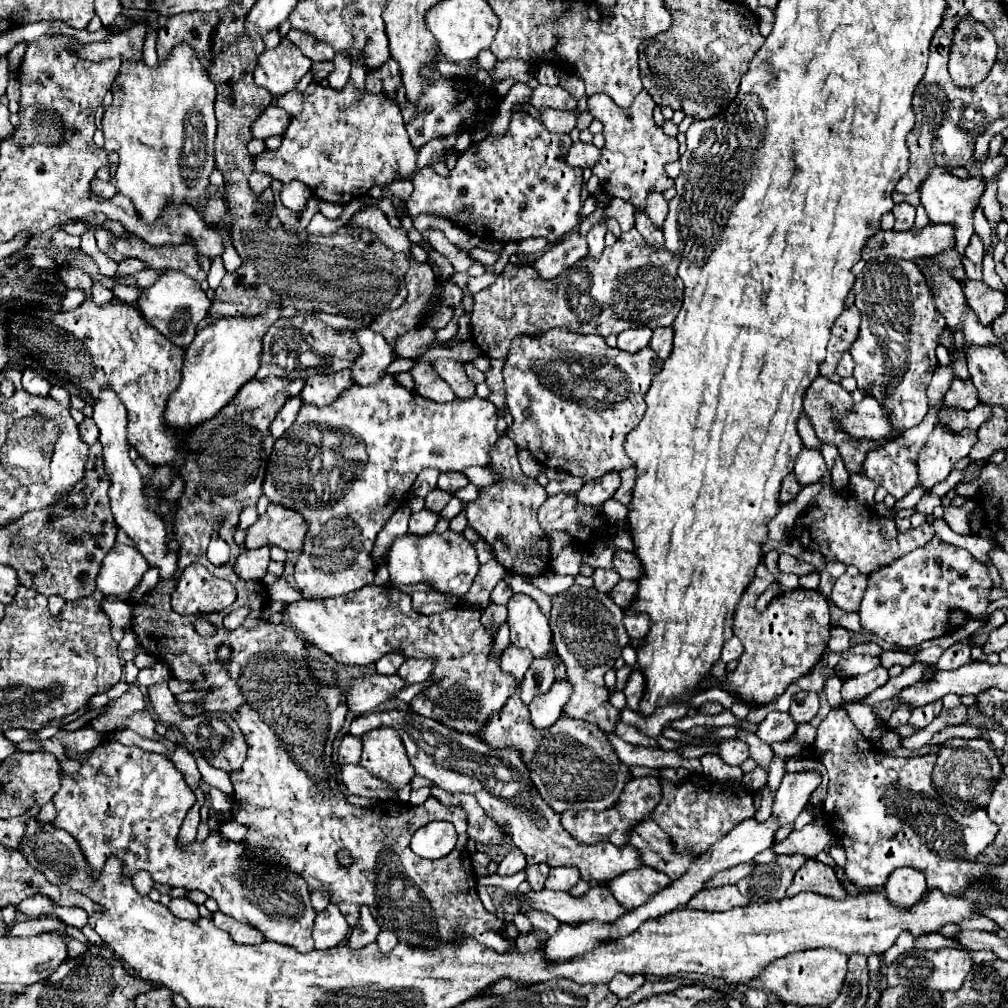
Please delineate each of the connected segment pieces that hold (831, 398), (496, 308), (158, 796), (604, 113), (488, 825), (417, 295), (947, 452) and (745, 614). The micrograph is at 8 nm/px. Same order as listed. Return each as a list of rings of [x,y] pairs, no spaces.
[[[818,377],[804,395],[804,413],[822,443],[860,443],[860,439],[848,437],[848,433],[840,433],[840,429],[836,429],[836,417],[844,417],[852,405],[852,395],[840,383],[832,383],[826,377]]]
[[[634,229],[622,233],[622,237],[612,245],[612,249],[604,249],[602,259],[594,261],[590,257],[580,259],[572,269],[564,271],[560,277],[552,281],[544,281],[536,275],[534,267],[530,265],[514,265],[508,263],[504,271],[496,277],[494,285],[482,289],[474,295],[474,313],[472,313],[472,339],[478,343],[486,357],[504,359],[508,357],[510,341],[516,335],[542,335],[554,327],[562,327],[574,333],[594,333],[608,337],[612,333],[622,333],[624,329],[644,327],[668,327],[672,325],[674,317],[680,311],[682,297],[684,297],[684,283],[676,275],[680,261],[668,249],[658,249],[648,245],[642,235]]]
[[[114,741],[113,745],[100,744],[82,763],[78,777],[62,775],[62,787],[52,799],[52,803],[56,805],[56,811],[58,811],[54,825],[66,829],[70,835],[78,839],[92,869],[100,871],[100,867],[110,855],[118,855],[124,861],[128,875],[134,875],[138,869],[146,869],[152,873],[152,879],[156,883],[168,883],[170,887],[186,887],[186,889],[204,891],[208,897],[218,901],[218,907],[222,913],[234,917],[236,921],[242,921],[260,929],[268,941],[290,945],[302,953],[308,953],[314,949],[312,923],[316,913],[312,911],[310,891],[302,877],[288,871],[264,869],[254,865],[248,859],[242,859],[240,853],[244,845],[232,843],[224,839],[220,833],[210,835],[202,845],[192,843],[186,851],[178,847],[176,837],[178,837],[180,825],[188,809],[196,803],[196,795],[186,785],[184,775],[164,755],[148,753],[140,747],[126,747],[118,741]]]
[[[640,91],[634,103],[628,109],[620,109],[608,95],[592,95],[588,99],[588,107],[592,109],[594,119],[604,123],[604,139],[606,145],[602,147],[602,159],[592,167],[594,175],[600,179],[600,187],[610,197],[620,197],[634,205],[634,209],[646,209],[646,199],[652,191],[662,193],[674,185],[664,173],[664,165],[668,161],[678,161],[678,141],[676,137],[668,137],[662,127],[656,125],[652,119],[654,101],[648,97],[648,91]]]
[[[432,785],[430,791],[436,799],[442,801],[442,805],[460,805],[460,807],[466,809],[466,813],[468,813],[468,833],[476,843],[492,845],[492,847],[498,847],[498,845],[504,843],[506,833],[500,833],[496,821],[492,821],[492,817],[488,817],[484,813],[484,809],[480,809],[476,797],[472,797],[468,793],[444,793],[436,785]]]
[[[410,259],[410,269],[404,277],[408,297],[404,305],[396,311],[382,313],[376,317],[370,325],[372,331],[378,331],[384,335],[388,345],[392,349],[396,347],[396,341],[408,333],[412,327],[418,327],[424,321],[424,309],[428,309],[428,295],[436,295],[438,289],[438,277],[432,271],[430,263],[418,263],[416,259]]]
[[[936,427],[918,457],[920,485],[930,489],[932,485],[944,481],[954,465],[970,453],[974,443],[976,433],[970,429],[956,433],[948,427]]]
[[[760,563],[754,581],[748,585],[734,615],[734,635],[740,637],[744,655],[734,673],[728,673],[726,681],[746,703],[776,701],[790,683],[810,672],[818,662],[814,661],[816,655],[824,651],[824,636],[828,636],[832,627],[828,600],[814,589],[784,591],[774,597],[762,613],[758,613],[756,599],[768,585],[770,571]]]

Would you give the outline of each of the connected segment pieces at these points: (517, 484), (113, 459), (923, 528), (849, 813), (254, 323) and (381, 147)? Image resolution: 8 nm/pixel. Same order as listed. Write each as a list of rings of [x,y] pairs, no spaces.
[[[506,433],[492,449],[490,467],[502,475],[502,481],[492,487],[484,487],[480,497],[468,503],[468,525],[474,527],[482,535],[482,539],[492,545],[498,563],[502,563],[506,569],[526,577],[540,575],[548,569],[550,543],[536,521],[536,511],[548,495],[536,479],[522,473],[516,459],[516,443]]]
[[[108,389],[100,391],[100,397],[96,399],[94,405],[94,415],[92,419],[96,421],[100,429],[100,443],[104,447],[104,469],[110,479],[110,503],[112,503],[112,513],[120,529],[124,529],[134,541],[136,549],[148,559],[150,565],[156,565],[160,571],[160,581],[170,581],[178,569],[178,553],[168,549],[166,537],[168,531],[160,517],[148,507],[144,495],[142,495],[142,475],[128,457],[128,441],[126,441],[126,409],[122,401]]]
[[[830,473],[824,475],[824,489],[808,503],[803,515],[798,517],[792,537],[796,537],[808,551],[816,549],[824,553],[830,561],[842,561],[844,565],[856,565],[862,575],[870,575],[872,571],[890,565],[896,557],[902,557],[916,547],[926,545],[934,537],[932,523],[922,523],[916,529],[906,533],[896,531],[894,521],[880,517],[870,511],[870,507],[856,501],[853,495],[834,495],[830,489]]]
[[[840,707],[832,709],[820,723],[818,735],[810,747],[810,757],[820,761],[828,771],[828,797],[822,811],[846,851],[846,877],[860,887],[876,889],[886,883],[894,869],[914,867],[924,873],[928,887],[960,895],[970,881],[976,881],[986,873],[988,861],[978,855],[994,841],[998,825],[988,819],[986,809],[974,809],[970,815],[962,815],[950,803],[942,801],[940,793],[932,787],[932,771],[938,757],[936,753],[922,757],[892,757],[872,745],[874,743],[858,731],[856,723]]]
[[[272,305],[256,317],[224,317],[200,329],[186,349],[182,381],[168,397],[164,411],[166,425],[180,433],[190,433],[196,425],[216,417],[216,413],[236,397],[240,387],[254,379],[260,367],[258,355],[262,351],[262,335],[276,319],[280,319],[280,307]]]
[[[312,81],[302,93],[302,111],[290,119],[290,125],[282,135],[280,149],[266,150],[262,155],[253,157],[253,168],[270,173],[282,183],[290,183],[292,179],[304,181],[318,199],[342,205],[368,193],[374,183],[386,185],[388,181],[394,181],[396,175],[402,175],[404,179],[412,177],[416,171],[416,157],[418,155],[406,133],[400,105],[392,97],[386,97],[386,93],[368,93],[366,89],[358,91],[352,83],[336,91]]]

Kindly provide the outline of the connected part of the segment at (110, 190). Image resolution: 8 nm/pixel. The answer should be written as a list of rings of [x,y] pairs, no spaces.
[[[92,179],[90,185],[92,185],[92,193],[94,193],[96,197],[100,197],[100,199],[112,199],[112,197],[118,193],[112,183],[104,183],[104,181],[100,181],[100,179]]]

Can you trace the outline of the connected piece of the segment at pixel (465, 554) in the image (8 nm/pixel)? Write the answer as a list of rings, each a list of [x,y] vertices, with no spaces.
[[[452,531],[430,533],[424,537],[416,537],[416,535],[398,537],[390,545],[386,563],[392,583],[406,583],[406,585],[426,583],[430,585],[430,591],[456,595],[456,597],[464,597],[468,593],[480,569],[480,561],[474,545],[462,533],[452,533]]]

